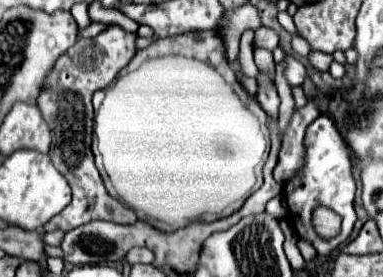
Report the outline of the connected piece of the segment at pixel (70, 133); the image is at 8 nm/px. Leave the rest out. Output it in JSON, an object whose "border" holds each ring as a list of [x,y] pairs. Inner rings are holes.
{"border":[[[108,26],[102,34],[92,38],[88,46],[78,46],[78,52],[68,50],[66,54],[62,54],[54,70],[44,80],[42,92],[38,96],[38,108],[52,130],[50,158],[56,168],[60,166],[58,160],[64,160],[62,174],[72,188],[72,202],[44,226],[46,232],[50,230],[70,232],[76,226],[82,226],[92,220],[108,220],[118,224],[134,224],[138,220],[134,210],[126,208],[106,192],[102,178],[94,166],[94,154],[90,150],[94,118],[92,94],[100,88],[106,88],[118,76],[118,72],[134,58],[136,38],[138,38],[136,33],[128,33],[120,26]]]}

